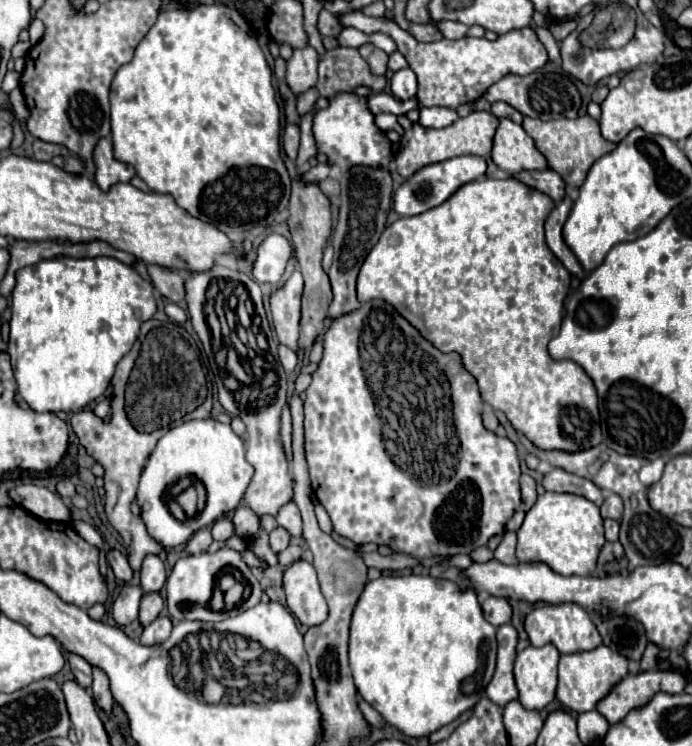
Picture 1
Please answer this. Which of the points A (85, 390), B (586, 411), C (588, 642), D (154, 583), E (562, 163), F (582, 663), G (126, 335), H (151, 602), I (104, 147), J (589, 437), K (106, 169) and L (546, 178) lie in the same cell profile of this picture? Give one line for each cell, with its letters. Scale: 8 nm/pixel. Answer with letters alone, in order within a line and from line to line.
A G
B J
C
D
E
F
H
I K
L

